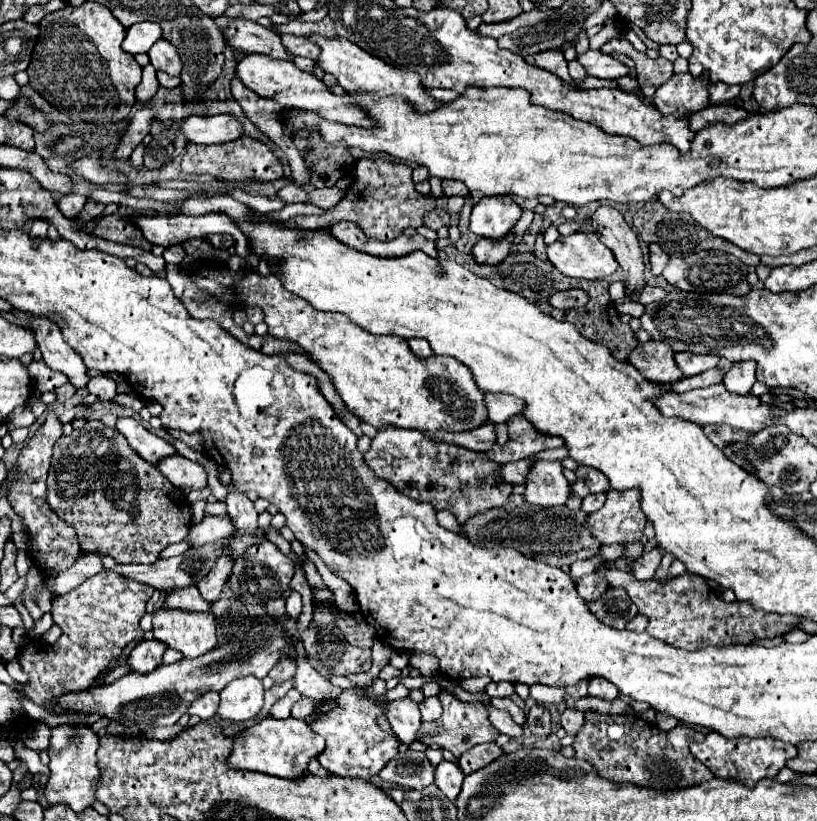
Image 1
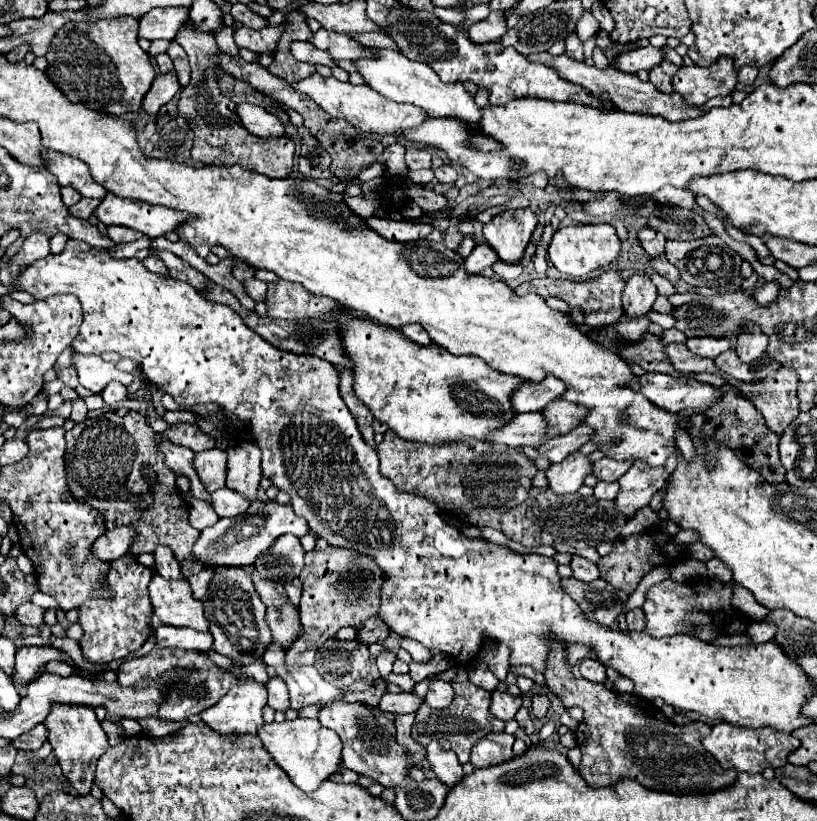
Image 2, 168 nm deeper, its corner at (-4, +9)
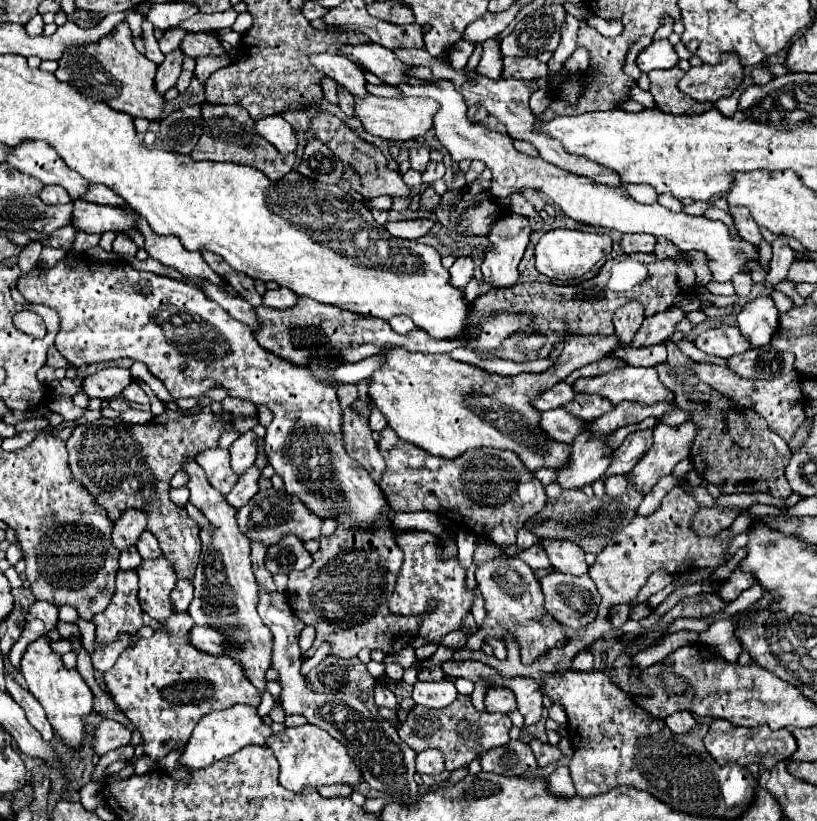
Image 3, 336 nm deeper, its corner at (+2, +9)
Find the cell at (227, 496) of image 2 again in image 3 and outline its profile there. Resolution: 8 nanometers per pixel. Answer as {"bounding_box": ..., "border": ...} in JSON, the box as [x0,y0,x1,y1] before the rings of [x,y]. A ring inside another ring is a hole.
{"bounding_box":[225,466,261,508],"border":[[[251,466],[239,480],[237,480],[237,484],[233,486],[233,490],[225,496],[227,498],[227,502],[233,506],[233,508],[241,508],[241,506],[245,506],[257,492],[259,492],[259,486],[257,486],[257,480],[261,478],[261,472],[255,468],[255,466]]]}

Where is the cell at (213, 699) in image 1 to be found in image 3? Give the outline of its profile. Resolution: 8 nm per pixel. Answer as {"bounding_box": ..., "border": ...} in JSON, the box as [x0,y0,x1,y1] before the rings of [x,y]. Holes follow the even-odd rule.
{"bounding_box":[103,614,259,760],"border":[[[189,614],[171,616],[163,626],[171,632],[171,638],[157,630],[151,640],[141,638],[135,648],[117,658],[113,668],[103,672],[115,704],[137,726],[145,740],[145,754],[153,760],[163,758],[177,744],[187,744],[197,720],[207,712],[231,704],[259,706],[259,690],[243,676],[235,660],[199,652],[189,644],[187,632],[195,626]]]}

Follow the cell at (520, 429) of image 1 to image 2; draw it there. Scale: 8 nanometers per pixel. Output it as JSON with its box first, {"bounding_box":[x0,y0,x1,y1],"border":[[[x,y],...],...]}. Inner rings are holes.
{"bounding_box":[543,400,585,436],"border":[[[555,400],[543,410],[543,414],[549,420],[549,434],[559,436],[559,434],[567,434],[571,428],[581,424],[581,416],[585,416],[585,408],[581,408],[581,404]]]}

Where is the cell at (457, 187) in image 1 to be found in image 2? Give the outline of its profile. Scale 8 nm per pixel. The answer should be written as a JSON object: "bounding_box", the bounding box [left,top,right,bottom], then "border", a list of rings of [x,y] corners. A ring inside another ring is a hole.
{"bounding_box":[433,164,457,184],"border":[[[443,164],[441,168],[437,168],[437,170],[433,170],[433,172],[435,172],[435,178],[437,178],[439,182],[455,184],[455,180],[457,180],[457,172],[455,172],[449,164]]]}

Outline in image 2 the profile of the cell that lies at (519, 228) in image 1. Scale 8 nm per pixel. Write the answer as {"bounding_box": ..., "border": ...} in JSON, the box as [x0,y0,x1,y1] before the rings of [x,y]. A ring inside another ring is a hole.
{"bounding_box":[492,262,522,281],"border":[[[496,262],[492,266],[492,269],[504,281],[516,279],[522,273],[521,263],[517,264],[500,263],[500,265],[497,264],[498,263]],[[497,266],[500,267],[500,270],[497,269]]]}

